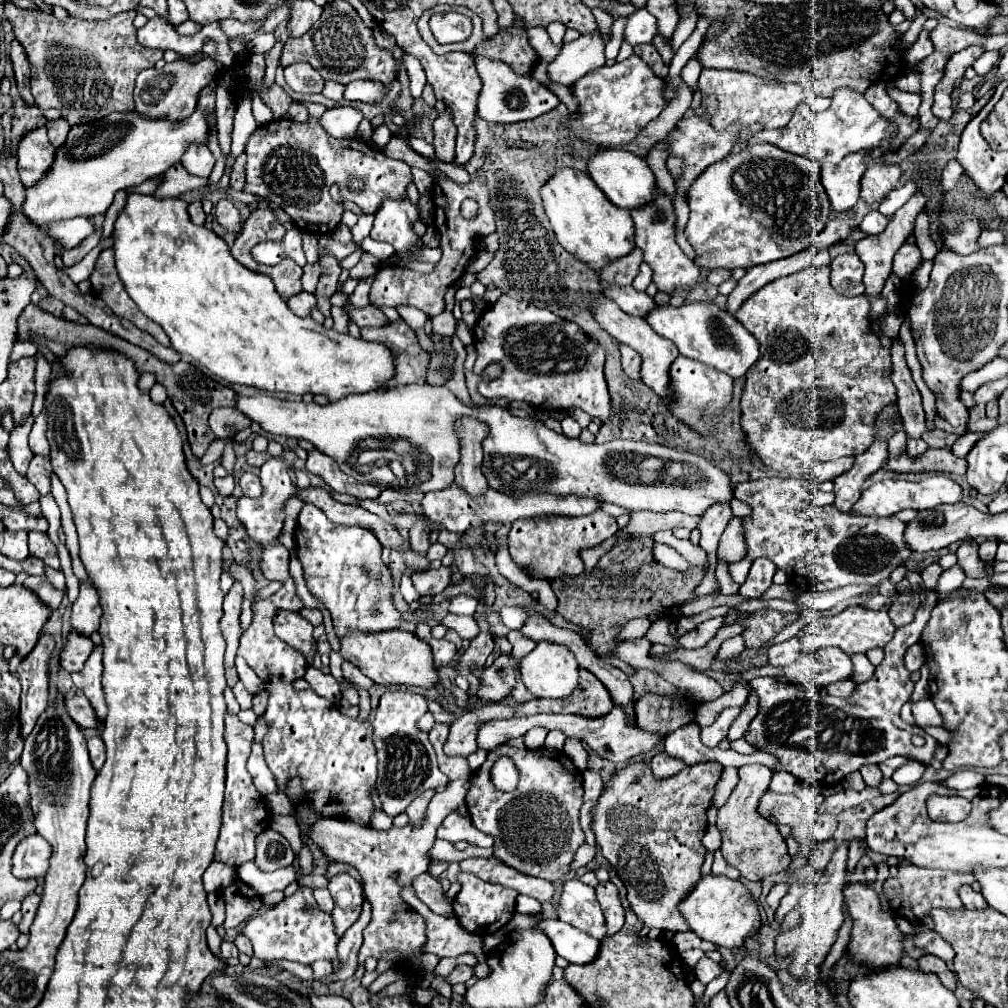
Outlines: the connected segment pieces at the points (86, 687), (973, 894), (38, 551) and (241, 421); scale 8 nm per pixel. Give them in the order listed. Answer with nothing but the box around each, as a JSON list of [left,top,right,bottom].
[[72,645,106,719],[960,885,988,909],[30,531,60,571],[210,407,251,438]]

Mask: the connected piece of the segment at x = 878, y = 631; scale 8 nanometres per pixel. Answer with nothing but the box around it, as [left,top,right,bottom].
[768,607,896,665]

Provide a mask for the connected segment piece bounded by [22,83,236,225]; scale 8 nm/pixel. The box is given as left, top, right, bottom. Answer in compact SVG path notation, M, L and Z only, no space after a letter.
M206 85L200 93L198 105L194 109L194 113L190 117L186 117L186 121L170 121L170 119L150 119L150 117L142 117L136 111L114 111L104 119L98 121L90 121L84 125L74 125L64 141L64 145L60 145L56 149L56 159L50 165L50 169L44 173L42 181L36 181L34 187L26 187L26 199L22 203L22 213L34 223L34 225L48 225L52 221L60 221L60 219L72 219L78 215L104 215L108 211L108 207L112 205L112 197L116 191L120 189L128 189L134 185L140 185L142 181L162 175L166 173L172 165L176 165L182 159L182 153L186 153L186 149L190 145L208 145L210 143L210 133L212 133L212 125L208 123L208 115L216 113L216 137L220 143L220 149L224 155L230 153L230 145L232 145L232 123L234 123L234 113L236 113L236 99L230 95L228 89L224 89L222 85Z

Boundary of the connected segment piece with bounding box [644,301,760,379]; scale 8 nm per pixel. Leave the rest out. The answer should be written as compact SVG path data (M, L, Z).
M692 301L680 307L656 305L644 319L658 335L670 339L678 347L680 355L706 363L718 371L730 373L730 377L734 379L746 375L750 365L760 355L754 335L746 331L746 327L742 327L734 315L712 301Z

